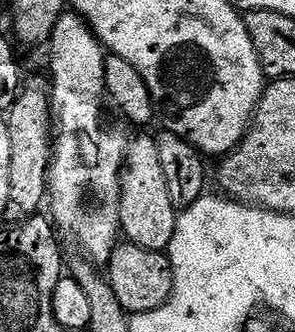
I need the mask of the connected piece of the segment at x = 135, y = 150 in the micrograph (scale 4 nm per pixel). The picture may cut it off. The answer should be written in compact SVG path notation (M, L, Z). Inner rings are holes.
M154 137L139 138L130 143L125 159L125 169L121 174L123 199L121 208L121 230L130 245L154 256L170 251L175 235L177 209L171 203L172 191L167 178L161 172L161 160L157 160ZM168 190L168 191L167 191Z

